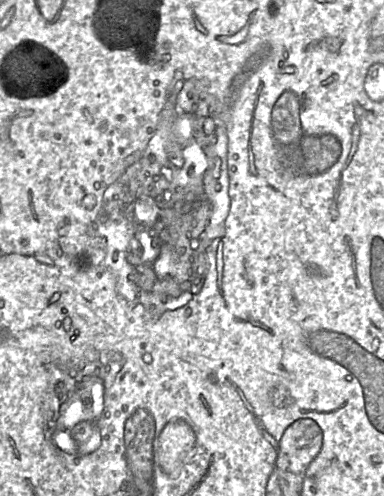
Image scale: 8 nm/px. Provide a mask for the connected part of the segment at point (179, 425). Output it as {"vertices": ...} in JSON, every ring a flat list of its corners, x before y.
{"vertices":[[183,420,170,421,159,436,159,465,170,477,180,473,180,459,195,443,192,428]]}

